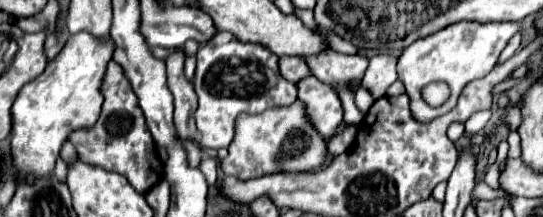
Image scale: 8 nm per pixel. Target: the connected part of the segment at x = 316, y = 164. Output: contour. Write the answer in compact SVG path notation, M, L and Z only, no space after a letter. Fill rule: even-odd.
M294 102L290 106L272 106L270 110L264 110L262 114L240 114L236 120L236 136L232 144L228 146L228 156L220 162L224 174L232 174L240 180L252 180L262 178L268 174L278 172L312 172L320 170L326 164L328 158L328 142L318 130L314 130L314 124L310 122L306 114L304 102Z

